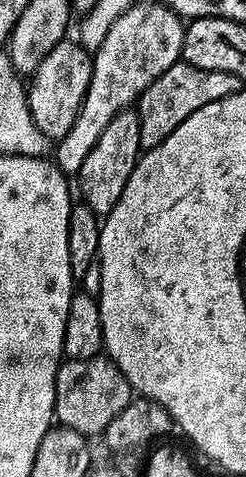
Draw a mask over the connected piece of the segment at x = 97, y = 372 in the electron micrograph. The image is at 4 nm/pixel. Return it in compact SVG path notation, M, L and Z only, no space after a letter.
M107 356L71 358L62 361L55 380L56 421L62 426L86 436L104 435L107 424L127 408L131 400L131 387L123 372Z

